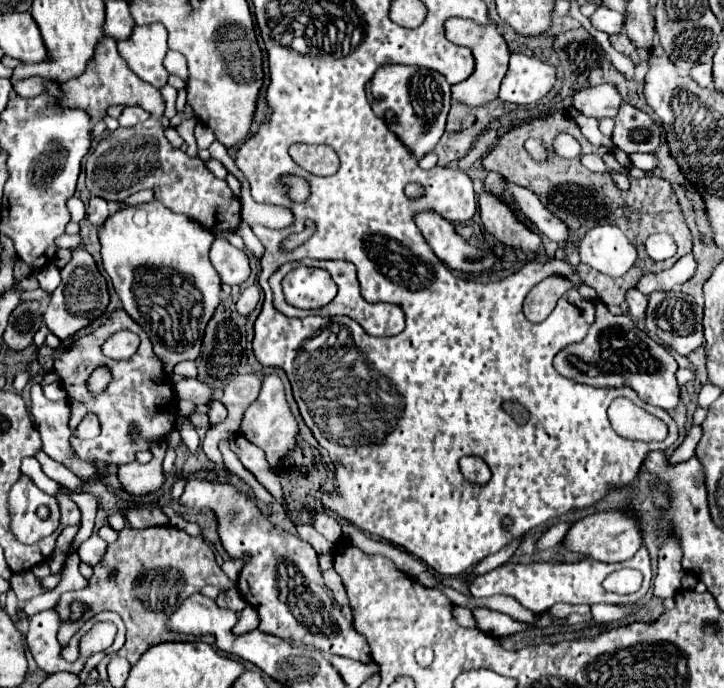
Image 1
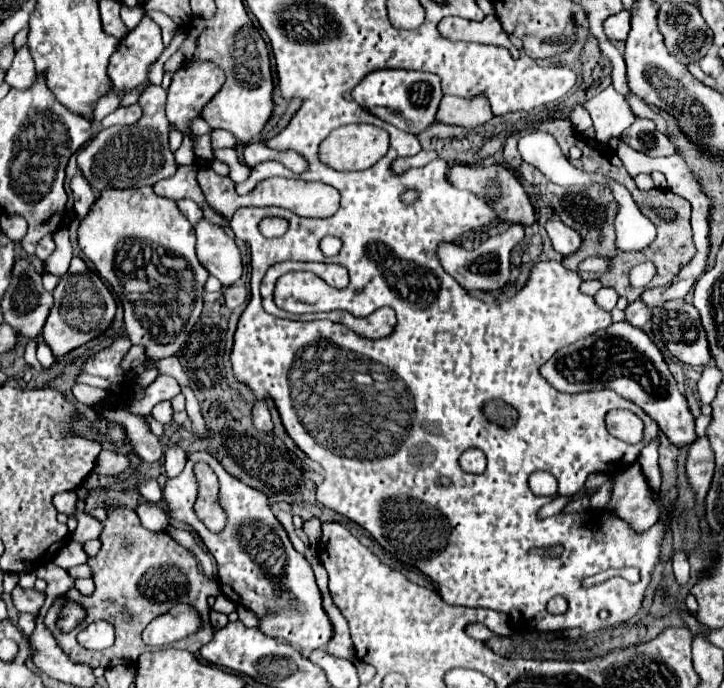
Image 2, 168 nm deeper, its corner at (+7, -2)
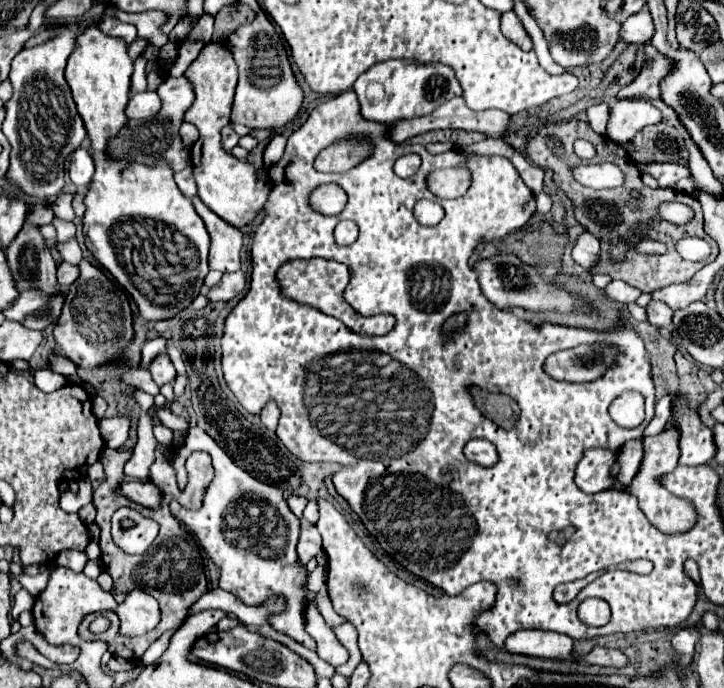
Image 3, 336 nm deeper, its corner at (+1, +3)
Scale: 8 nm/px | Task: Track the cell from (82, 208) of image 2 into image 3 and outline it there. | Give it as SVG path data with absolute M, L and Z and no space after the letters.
M79 146L79 148L71 154L69 176L71 176L73 184L75 184L81 192L87 190L87 184L91 182L93 170L95 170L95 166L93 166L93 158L91 158L91 154L89 154L83 146Z

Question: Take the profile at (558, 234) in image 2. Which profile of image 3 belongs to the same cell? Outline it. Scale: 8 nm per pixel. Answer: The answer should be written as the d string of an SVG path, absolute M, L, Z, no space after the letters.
M589 232L579 234L573 246L573 260L585 270L591 270L599 262L599 240Z

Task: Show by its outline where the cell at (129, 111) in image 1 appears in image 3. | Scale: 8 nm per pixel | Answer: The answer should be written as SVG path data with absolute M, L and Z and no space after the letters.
M149 90L133 94L127 104L127 116L131 120L147 120L155 116L155 112L159 110L161 110L161 98L157 96L157 92L149 92Z

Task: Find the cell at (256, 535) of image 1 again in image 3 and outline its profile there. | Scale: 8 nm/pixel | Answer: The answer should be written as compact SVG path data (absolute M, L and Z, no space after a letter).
M193 426L187 430L185 442L175 448L171 456L179 490L185 490L187 486L185 460L195 450L203 450L211 456L215 478L207 486L199 510L187 510L177 502L171 504L173 516L197 536L207 556L221 570L219 586L223 590L235 594L247 606L261 606L273 594L283 596L285 612L269 616L269 624L277 632L287 634L293 640L305 644L305 648L315 650L315 640L303 630L303 600L307 596L303 588L307 570L299 568L299 562L295 560L299 518L289 510L281 488L263 484L253 478L249 472L239 468L205 430Z

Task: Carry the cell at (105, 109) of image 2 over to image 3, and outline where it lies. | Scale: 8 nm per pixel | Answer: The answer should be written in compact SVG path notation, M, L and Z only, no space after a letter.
M139 56L135 60L135 72L133 72L133 78L131 78L131 92L141 92L141 90L147 90L147 74L145 74L145 66L147 66L147 60L143 56Z

